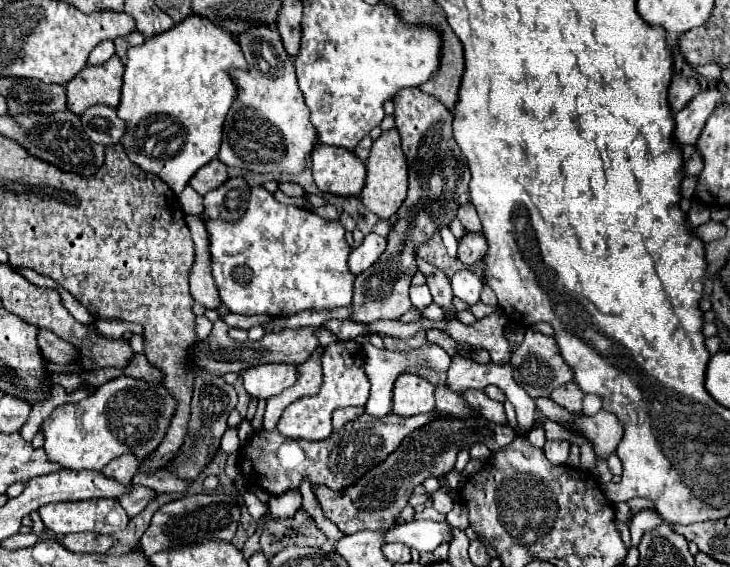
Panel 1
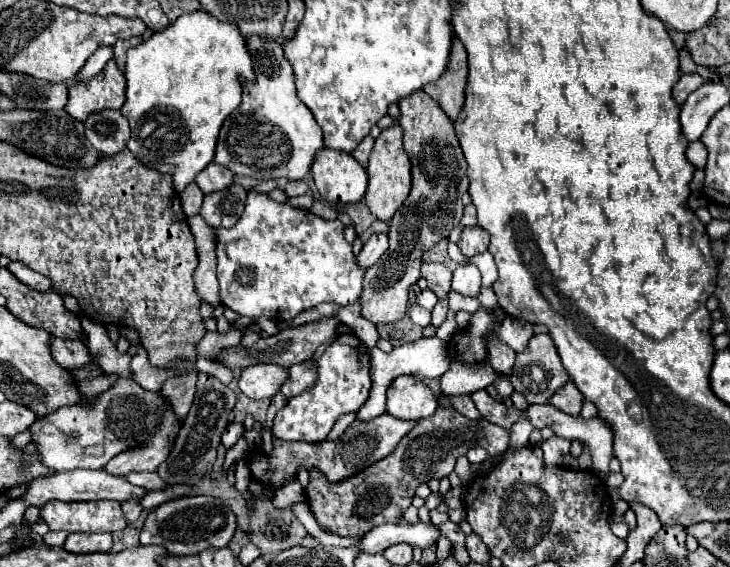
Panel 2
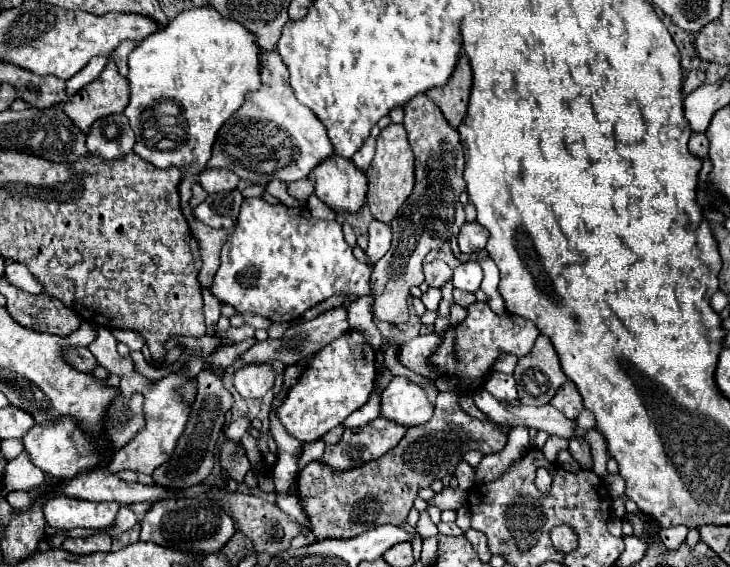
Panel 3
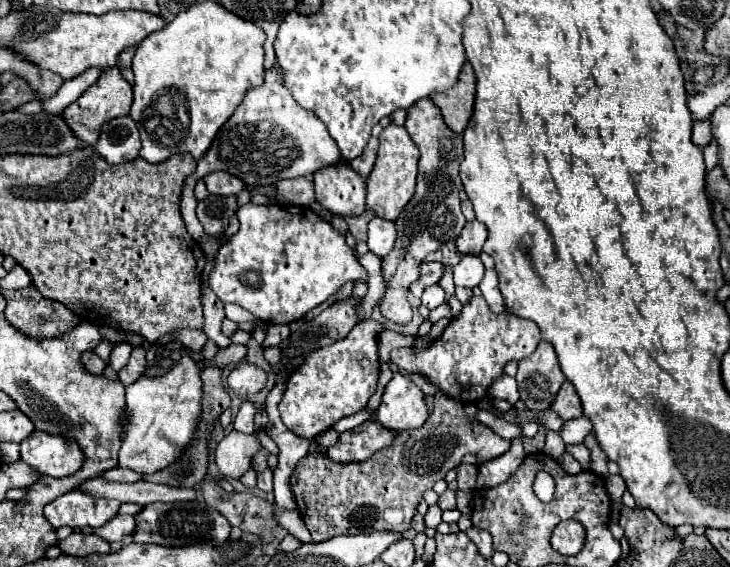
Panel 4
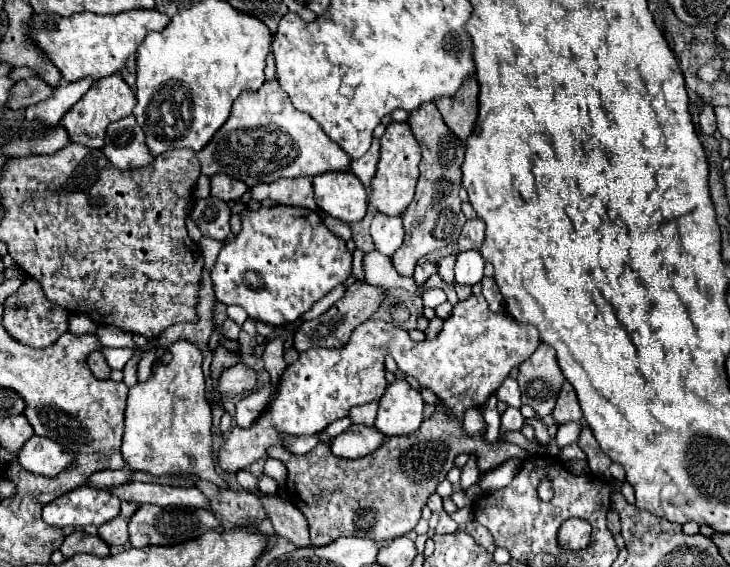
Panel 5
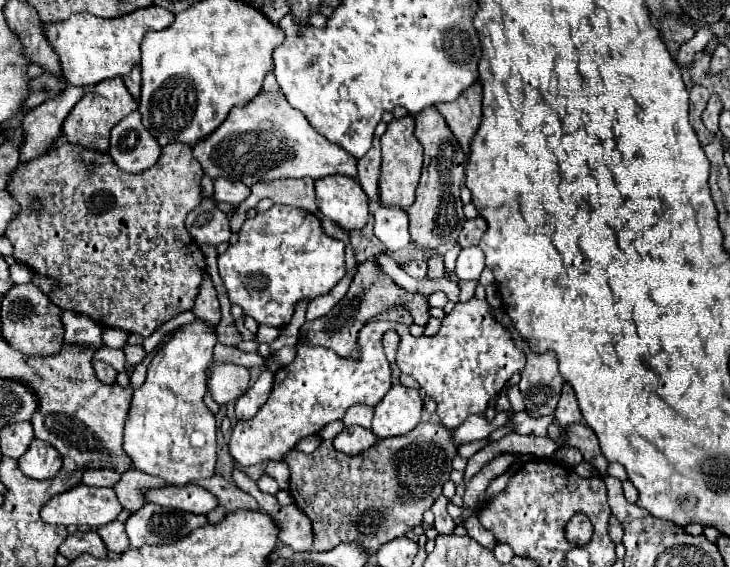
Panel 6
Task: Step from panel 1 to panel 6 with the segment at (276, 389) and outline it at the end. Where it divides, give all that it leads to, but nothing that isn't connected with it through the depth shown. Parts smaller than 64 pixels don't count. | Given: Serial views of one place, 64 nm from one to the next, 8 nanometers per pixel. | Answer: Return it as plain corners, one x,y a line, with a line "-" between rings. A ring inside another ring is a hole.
212,364
210,392
218,404
240,398
250,388
250,370
234,364

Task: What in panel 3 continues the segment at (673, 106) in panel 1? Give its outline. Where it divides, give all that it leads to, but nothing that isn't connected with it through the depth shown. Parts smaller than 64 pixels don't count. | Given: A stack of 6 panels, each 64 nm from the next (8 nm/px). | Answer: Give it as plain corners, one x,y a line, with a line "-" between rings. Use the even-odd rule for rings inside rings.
692,70
692,72
688,72
688,76
684,78
684,82
682,82
682,96
688,96
692,90
696,90
698,86
702,86
704,84
704,72
702,70

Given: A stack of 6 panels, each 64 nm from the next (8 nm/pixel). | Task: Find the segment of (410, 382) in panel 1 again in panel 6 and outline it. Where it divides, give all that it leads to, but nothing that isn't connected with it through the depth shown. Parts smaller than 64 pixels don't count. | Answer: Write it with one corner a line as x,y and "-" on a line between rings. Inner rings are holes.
394,384
382,398
382,402
376,406
372,432
378,438
402,436
418,426
420,412
422,412
422,398
418,390

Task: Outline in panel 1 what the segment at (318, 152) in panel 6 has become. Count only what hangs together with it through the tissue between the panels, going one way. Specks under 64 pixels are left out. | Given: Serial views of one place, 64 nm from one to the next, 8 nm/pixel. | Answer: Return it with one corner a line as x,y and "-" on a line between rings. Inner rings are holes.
262,24
238,34
236,40
246,56
248,70
230,70
238,94
224,122
218,158
226,166
240,170
298,174
304,170
316,144
316,130
310,122
310,112
298,88
294,64
282,46
282,38
276,28

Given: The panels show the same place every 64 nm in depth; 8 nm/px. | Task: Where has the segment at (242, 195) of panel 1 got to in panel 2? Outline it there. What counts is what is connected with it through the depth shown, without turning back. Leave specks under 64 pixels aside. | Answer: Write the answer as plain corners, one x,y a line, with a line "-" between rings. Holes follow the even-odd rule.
230,184
230,188
218,190
214,194
204,196
204,204
200,216
206,220
208,226
216,228
222,224
222,216
226,214
226,226
234,226
244,212
246,204
246,188
242,184

